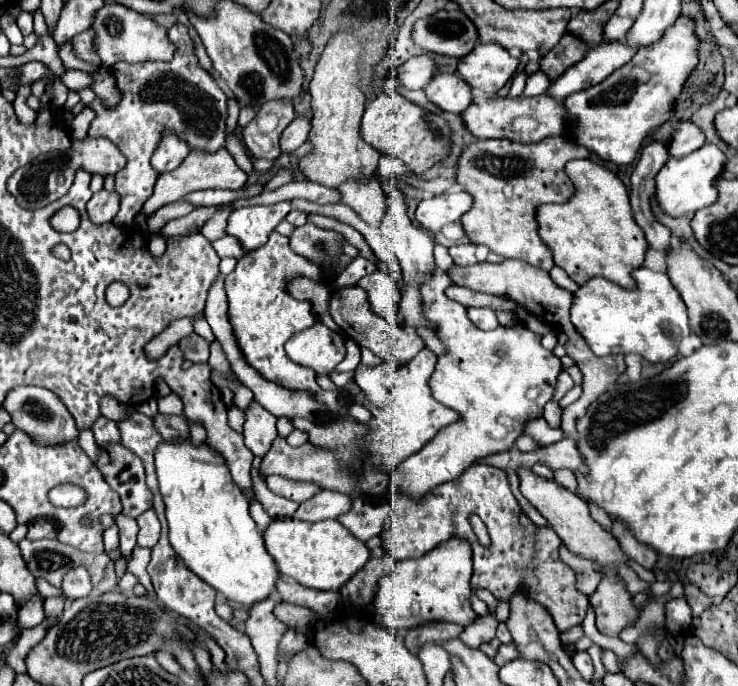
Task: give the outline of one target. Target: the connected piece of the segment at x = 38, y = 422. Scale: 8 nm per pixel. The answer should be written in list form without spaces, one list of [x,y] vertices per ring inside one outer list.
[[[17,387],[7,395],[3,409],[13,417],[13,423],[17,429],[27,431],[27,435],[35,435],[35,439],[39,439],[39,443],[63,443],[63,439],[75,439],[79,435],[71,413],[61,403],[61,399],[55,393],[51,393],[49,389]]]

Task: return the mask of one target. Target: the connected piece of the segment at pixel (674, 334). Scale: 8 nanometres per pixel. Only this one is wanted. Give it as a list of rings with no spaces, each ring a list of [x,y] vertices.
[[[637,267],[631,275],[637,283],[631,291],[607,281],[605,277],[589,279],[573,295],[571,323],[595,355],[639,353],[651,363],[669,361],[675,357],[679,341],[691,333],[685,303],[665,273]]]

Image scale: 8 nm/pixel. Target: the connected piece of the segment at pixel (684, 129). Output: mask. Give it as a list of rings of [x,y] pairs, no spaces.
[[[683,121],[675,127],[667,151],[671,157],[685,157],[687,153],[693,153],[699,147],[703,147],[703,143],[705,135],[699,131],[699,127],[695,127],[691,121]]]

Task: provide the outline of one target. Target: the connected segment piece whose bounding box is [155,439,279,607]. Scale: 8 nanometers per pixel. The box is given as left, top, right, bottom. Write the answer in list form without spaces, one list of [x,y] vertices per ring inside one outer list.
[[[169,439],[163,441],[155,451],[155,469],[159,489],[167,507],[169,541],[175,553],[185,561],[185,565],[207,585],[215,587],[215,591],[221,593],[227,601],[253,607],[271,597],[271,593],[277,589],[279,569],[271,555],[265,551],[261,531],[249,515],[249,501],[233,483],[225,461],[219,455],[215,455],[205,443],[201,447],[195,447],[191,445],[191,441]]]

